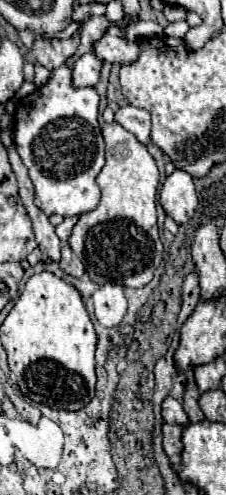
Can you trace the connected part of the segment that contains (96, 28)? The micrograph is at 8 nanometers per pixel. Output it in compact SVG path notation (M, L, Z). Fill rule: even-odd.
M91 16L89 22L81 28L81 46L79 46L79 50L77 50L65 64L72 69L79 56L91 50L91 44L95 42L95 38L101 38L103 34L107 34L107 30L109 30L111 26L121 26L121 22L113 24L113 22L107 20L105 16Z

